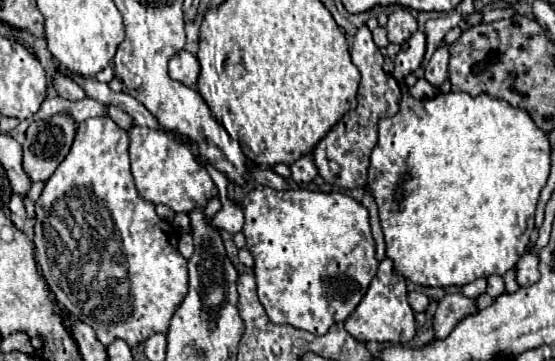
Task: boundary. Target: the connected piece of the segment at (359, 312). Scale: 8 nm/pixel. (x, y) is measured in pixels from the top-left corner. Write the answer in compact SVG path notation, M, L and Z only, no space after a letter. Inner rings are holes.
M384 259L378 267L376 277L370 283L370 289L366 291L364 299L360 301L360 305L354 309L354 313L346 319L344 327L346 331L366 343L366 341L376 341L376 343L394 343L394 345L406 345L408 341L412 341L412 337L416 335L416 325L414 325L414 311L408 305L408 297L406 297L406 281L400 273L394 271L394 263L392 259Z

